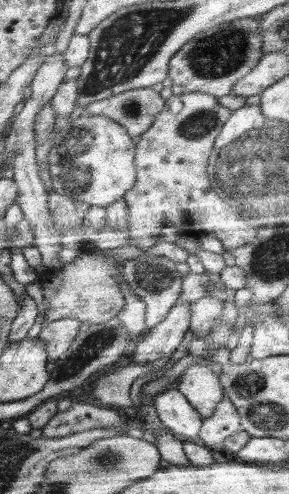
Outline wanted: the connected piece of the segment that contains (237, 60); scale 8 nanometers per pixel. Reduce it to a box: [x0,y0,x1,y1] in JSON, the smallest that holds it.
[168,18,264,97]

